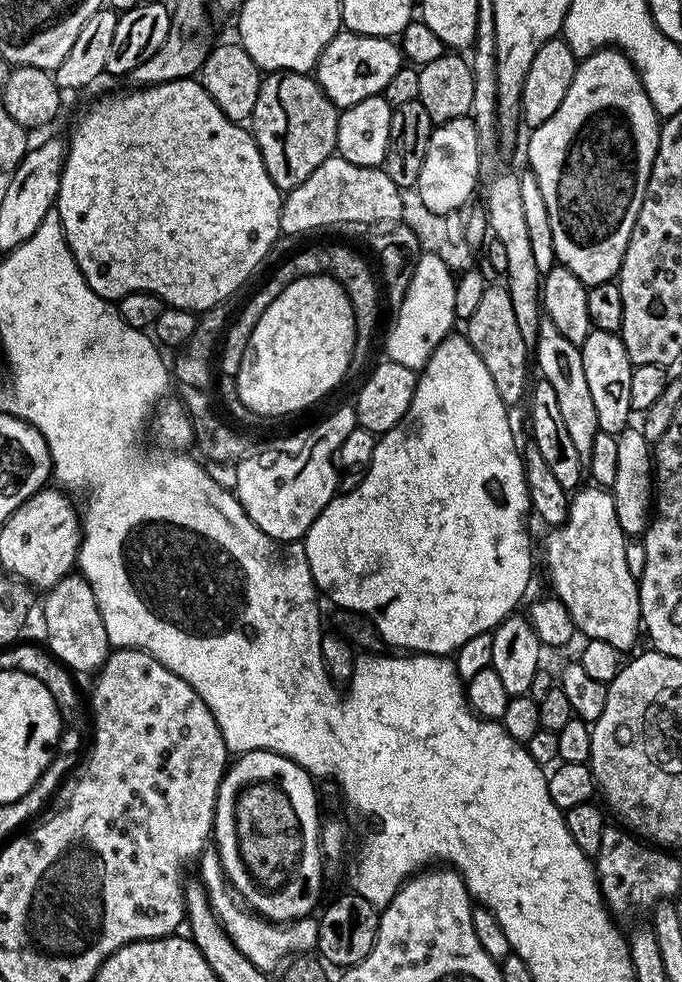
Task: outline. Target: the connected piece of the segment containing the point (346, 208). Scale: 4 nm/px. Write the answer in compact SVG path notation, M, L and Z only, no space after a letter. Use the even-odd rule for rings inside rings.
M334 154L330 158L326 158L326 162L322 162L322 166L318 166L318 170L314 170L314 174L310 174L310 178L306 178L306 182L302 182L297 188L287 189L280 206L280 231L287 237L296 236L299 232L308 232L311 228L328 228L331 224L384 224L380 226L388 226L396 222L391 222L391 220L398 219L404 212L404 200L400 196L403 196L402 189L394 182L390 182L390 178L385 174L383 167L354 166L354 162L346 162L346 158L342 158L339 154Z

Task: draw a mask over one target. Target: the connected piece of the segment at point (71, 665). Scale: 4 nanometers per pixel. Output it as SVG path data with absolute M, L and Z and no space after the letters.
M71 572L47 589L43 596L42 616L49 652L73 673L95 673L104 664L112 645L89 583L81 573Z

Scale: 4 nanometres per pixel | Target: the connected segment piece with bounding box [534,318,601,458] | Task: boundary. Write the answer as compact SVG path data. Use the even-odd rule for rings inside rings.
M544 318L540 321L538 338L534 345L534 364L535 360L537 366L540 367L539 375L546 382L550 382L550 387L554 389L554 394L558 397L558 410L562 414L562 422L566 425L566 431L570 434L575 448L578 449L578 454L582 458L591 456L594 450L594 438L601 430L598 426L598 413L590 395L590 385L586 382L586 370L582 366L580 345L570 342L570 338L565 338L563 334L558 334L558 326L554 326L554 322Z

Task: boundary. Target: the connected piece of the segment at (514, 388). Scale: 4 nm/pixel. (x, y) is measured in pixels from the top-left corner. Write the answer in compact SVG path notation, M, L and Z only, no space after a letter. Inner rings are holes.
M490 284L485 287L483 296L478 306L475 307L474 314L467 317L467 328L464 335L471 346L474 347L479 357L486 363L486 370L490 371L490 376L494 379L494 386L498 389L499 397L508 407L515 407L523 394L528 390L528 366L530 360L530 348L522 338L522 332L515 321L514 306L511 305L509 292L505 285Z

